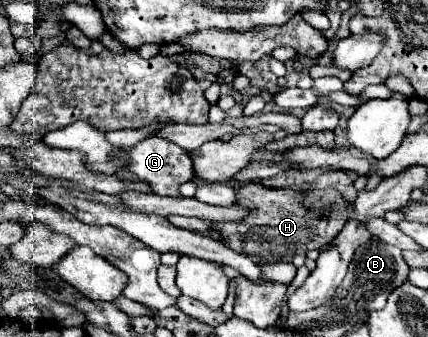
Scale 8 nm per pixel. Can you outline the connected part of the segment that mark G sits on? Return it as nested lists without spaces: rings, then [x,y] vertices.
[[[151,137],[151,139],[145,139],[145,141],[133,145],[133,147],[117,149],[117,153],[121,153],[121,151],[127,155],[125,169],[129,173],[133,173],[139,181],[147,183],[153,189],[153,193],[179,197],[179,187],[193,179],[193,159],[191,159],[191,155],[185,149],[179,149],[179,145],[175,145],[171,141]]]

